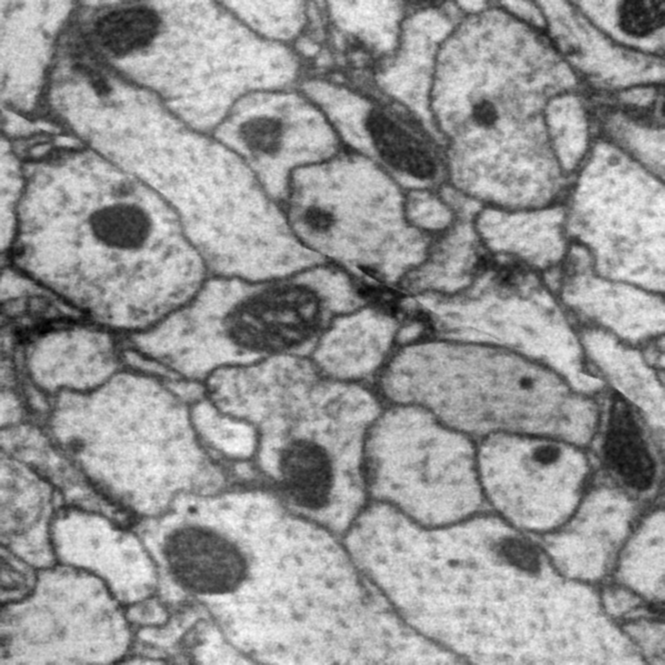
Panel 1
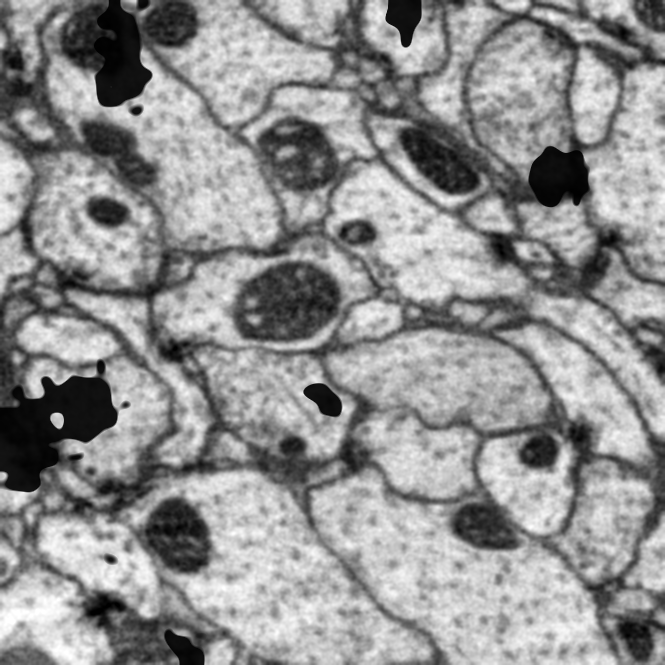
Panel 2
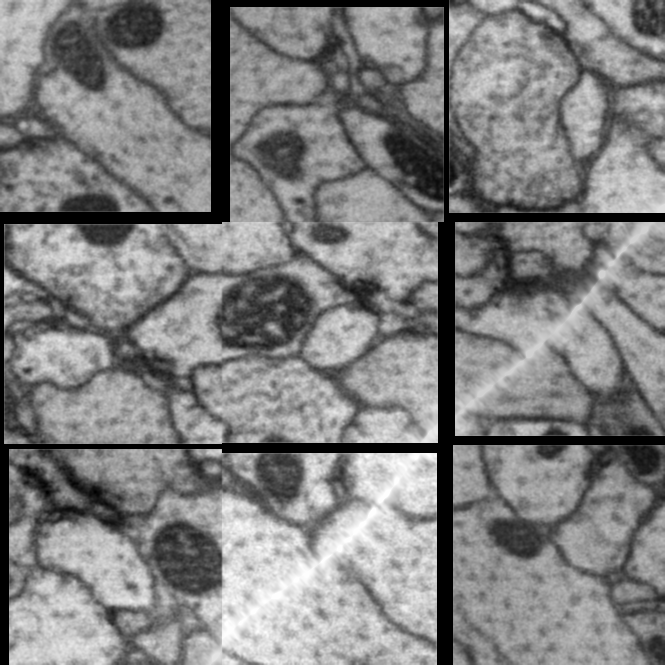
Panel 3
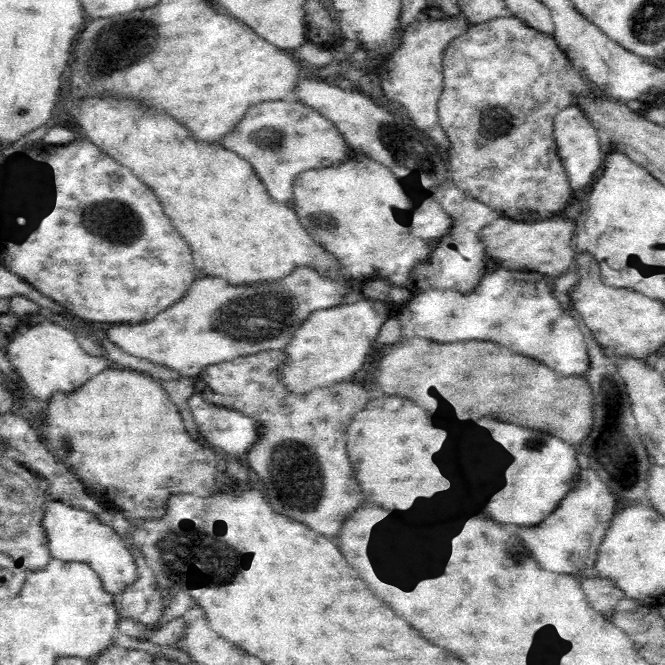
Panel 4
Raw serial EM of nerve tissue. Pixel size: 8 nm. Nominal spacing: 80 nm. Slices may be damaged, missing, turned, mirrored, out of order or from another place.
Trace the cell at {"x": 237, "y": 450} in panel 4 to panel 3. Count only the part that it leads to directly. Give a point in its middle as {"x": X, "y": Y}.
{"x": 202, "y": 436}

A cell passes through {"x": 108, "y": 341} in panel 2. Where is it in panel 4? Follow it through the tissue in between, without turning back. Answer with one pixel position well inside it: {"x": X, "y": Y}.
{"x": 48, "y": 357}

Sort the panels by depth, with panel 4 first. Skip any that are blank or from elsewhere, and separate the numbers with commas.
4, 1, 3, 2

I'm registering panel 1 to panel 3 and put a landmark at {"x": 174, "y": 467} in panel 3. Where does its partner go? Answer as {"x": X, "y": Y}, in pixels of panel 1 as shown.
{"x": 184, "y": 463}

